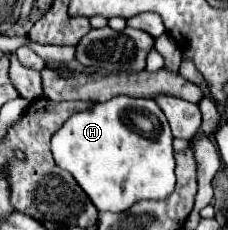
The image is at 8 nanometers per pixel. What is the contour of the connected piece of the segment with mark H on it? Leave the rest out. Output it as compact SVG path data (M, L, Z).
M113 97L105 103L93 105L93 109L75 113L53 135L51 151L61 169L67 169L79 187L89 195L91 203L99 211L123 213L143 199L165 199L175 189L175 151L173 135L165 113L153 99Z

